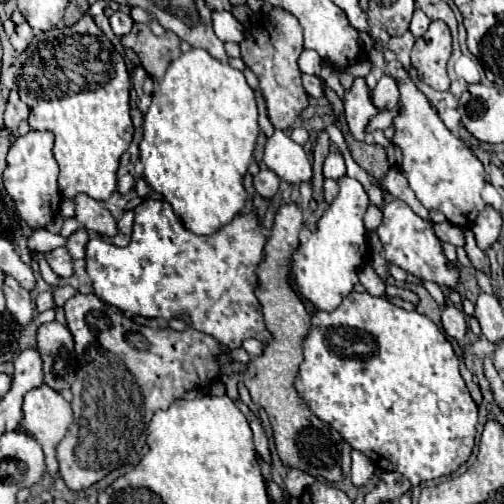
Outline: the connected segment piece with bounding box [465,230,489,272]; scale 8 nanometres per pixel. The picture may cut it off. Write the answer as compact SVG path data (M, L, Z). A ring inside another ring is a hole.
M467 230L467 244L465 244L465 250L467 250L467 256L471 260L471 264L475 266L475 270L481 270L481 272L489 272L489 264L487 264L487 256L485 252L477 246L471 230Z

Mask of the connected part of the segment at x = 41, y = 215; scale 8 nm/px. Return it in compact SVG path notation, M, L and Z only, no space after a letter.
M29 130L25 136L19 136L7 154L7 168L3 174L3 184L9 192L9 196L15 200L17 210L21 218L33 228L45 228L53 216L59 212L61 204L61 194L57 188L57 174L59 166L53 158L53 132L49 130Z

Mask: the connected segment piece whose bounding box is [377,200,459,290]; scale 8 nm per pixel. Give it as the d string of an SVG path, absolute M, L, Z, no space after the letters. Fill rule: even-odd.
M391 200L385 204L383 220L377 228L377 234L383 244L383 258L389 264L395 264L395 266L419 276L421 280L435 282L437 286L447 288L447 290L453 290L457 286L459 268L449 266L449 260L445 258L443 248L441 248L441 240L435 236L433 224L429 220L423 220L421 216L417 216L403 200Z

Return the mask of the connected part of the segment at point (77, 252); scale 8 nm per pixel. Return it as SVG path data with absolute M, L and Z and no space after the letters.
M77 230L71 238L69 238L69 242L67 242L67 250L69 250L69 254L71 254L71 258L73 260L81 260L83 256L85 256L85 246L87 246L87 242L89 242L89 234L87 234L87 230Z

